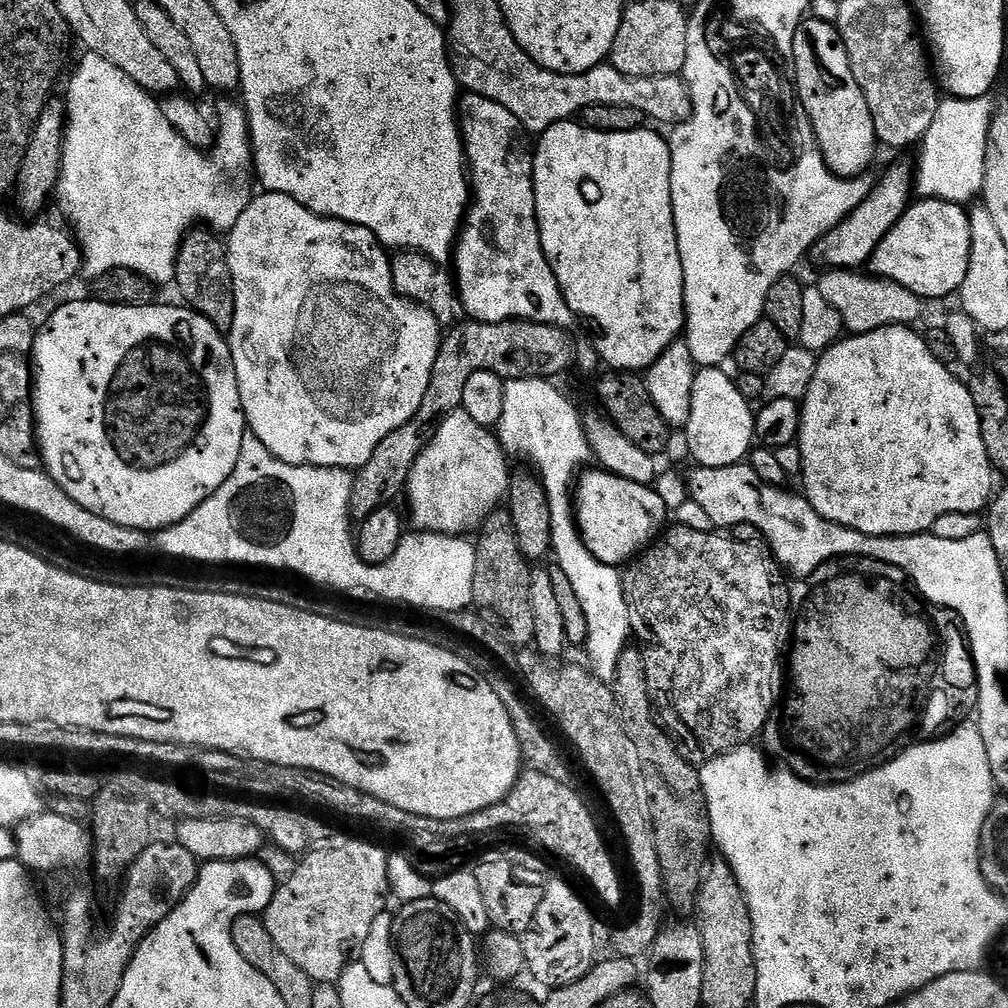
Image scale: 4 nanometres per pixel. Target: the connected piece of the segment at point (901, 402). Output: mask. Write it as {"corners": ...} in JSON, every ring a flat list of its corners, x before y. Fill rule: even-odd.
{"corners":[[911,327,879,328,873,332,848,334,829,345,819,353,814,382,810,382,810,390,804,396,800,410,800,468,804,471,803,495,812,503,812,508,819,516,835,524,858,530,867,536,914,536,927,533,942,518,942,514,977,514,987,509,994,496,992,475,994,469,986,442,982,442,982,426,980,415,974,406,974,398,970,394,967,383,959,380,934,353,928,349,928,344,912,332]]}

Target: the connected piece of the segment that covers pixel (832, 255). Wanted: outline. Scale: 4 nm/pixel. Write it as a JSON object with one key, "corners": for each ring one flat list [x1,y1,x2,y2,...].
{"corners":[[896,164,880,181,871,185,868,197,852,211,834,230,825,234,811,250,811,259,828,263,832,270,860,270,871,261,874,250,890,234,890,230,908,209,912,196,912,172,904,164]]}

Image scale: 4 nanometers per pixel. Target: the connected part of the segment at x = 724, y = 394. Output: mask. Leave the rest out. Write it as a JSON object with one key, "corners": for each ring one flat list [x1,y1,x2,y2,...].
{"corners":[[713,366,700,368,695,376,694,388,691,391,690,422,684,429,686,444,695,465,708,469,724,469,726,466,741,463,751,451,755,441,755,413,751,401,742,396,735,379,724,372,724,368]]}

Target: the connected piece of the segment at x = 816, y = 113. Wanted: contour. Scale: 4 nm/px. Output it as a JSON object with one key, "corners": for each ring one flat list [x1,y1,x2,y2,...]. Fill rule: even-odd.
{"corners":[[801,19,795,25,792,37,792,66,794,69,794,81,796,80,796,92,800,95,800,104,803,115,808,117,812,124,812,132,816,136,816,144,820,147,820,153,828,170,836,176,851,178,865,175,869,170,868,163,872,155,878,149,874,120,870,118,870,112,866,106,866,100,854,74,850,70,848,55,840,42,840,34,831,23,824,20]]}

